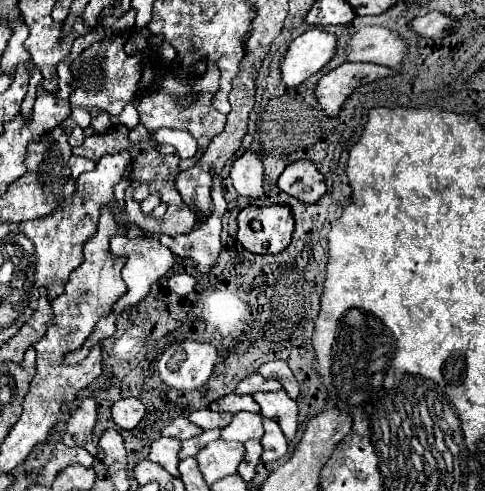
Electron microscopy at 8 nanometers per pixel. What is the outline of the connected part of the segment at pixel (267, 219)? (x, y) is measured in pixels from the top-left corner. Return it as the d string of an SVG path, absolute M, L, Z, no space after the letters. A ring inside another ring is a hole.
M246 206L240 214L238 214L238 234L236 240L254 254L280 254L282 250L288 248L290 244L290 236L294 230L294 220L292 214L286 206L266 206L266 208L258 208L258 206ZM252 220L258 220L262 224L262 230L254 230L250 226Z

